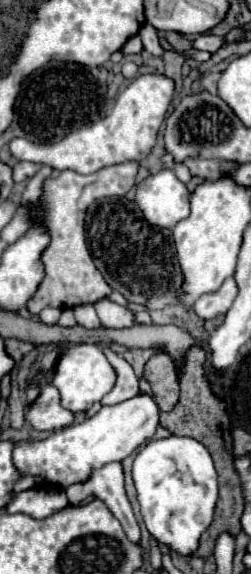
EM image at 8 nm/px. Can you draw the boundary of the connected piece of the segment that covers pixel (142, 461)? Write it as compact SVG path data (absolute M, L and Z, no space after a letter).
M168 436L150 440L134 458L132 478L138 490L140 510L150 534L166 544L172 552L190 556L198 548L200 534L210 526L216 498L218 480L208 450L186 436Z

